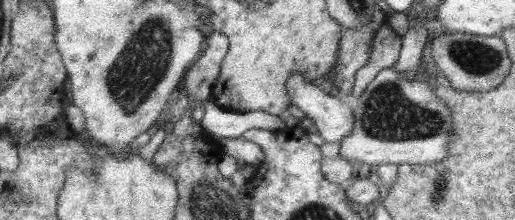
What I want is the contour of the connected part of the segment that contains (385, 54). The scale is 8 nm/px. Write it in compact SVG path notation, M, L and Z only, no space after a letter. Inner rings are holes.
M388 23L380 26L372 39L372 51L364 67L354 75L354 85L349 101L358 99L368 84L385 68L396 66L399 60L402 37L396 35Z

